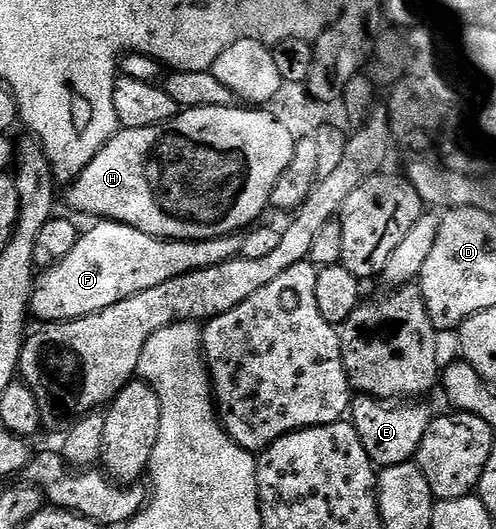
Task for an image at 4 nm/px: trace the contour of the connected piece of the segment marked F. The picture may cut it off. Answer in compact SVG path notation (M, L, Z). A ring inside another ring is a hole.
M100 221L97 224L97 227L85 230L81 234L74 249L70 249L70 253L66 253L66 257L62 257L58 265L47 268L41 274L44 276L35 280L30 311L35 318L36 315L40 318L41 324L65 323L71 319L93 315L102 309L110 309L110 305L118 305L118 301L126 301L126 297L134 297L140 291L154 289L179 275L189 275L192 271L227 263L238 251L237 244L232 244L233 240L228 237L199 241L165 241L155 239L153 235L144 235L138 229L127 227L124 223Z

